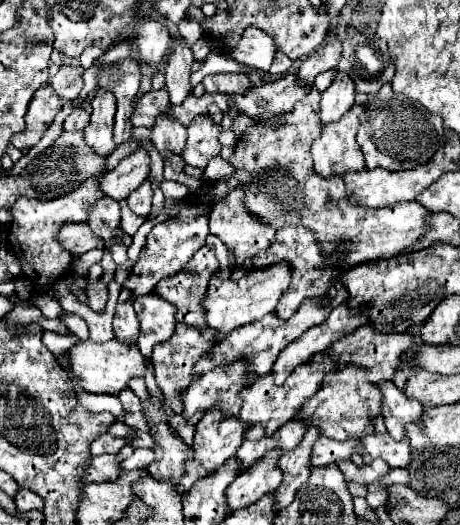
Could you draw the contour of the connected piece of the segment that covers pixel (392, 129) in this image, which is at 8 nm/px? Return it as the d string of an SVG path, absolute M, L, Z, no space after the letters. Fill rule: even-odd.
M384 84L378 92L368 94L364 108L366 108L364 114L360 116L362 124L358 130L358 144L364 152L366 168L380 166L386 170L408 170L408 168L428 162L442 144L442 138L444 138L442 118L426 112L420 104L414 104L414 100L406 100L406 96L394 94L390 84ZM418 144L422 148L410 148L410 146L418 146Z

